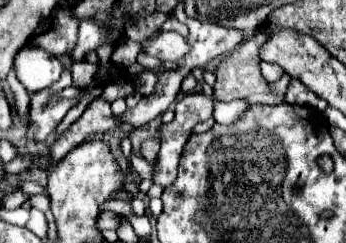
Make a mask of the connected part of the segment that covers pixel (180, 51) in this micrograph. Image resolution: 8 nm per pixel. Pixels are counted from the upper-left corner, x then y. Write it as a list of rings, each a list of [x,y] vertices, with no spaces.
[[[161,31],[155,37],[147,37],[141,41],[141,49],[151,55],[157,57],[161,61],[179,61],[181,57],[185,57],[189,53],[189,45],[183,39],[183,35],[173,33],[173,31]]]

